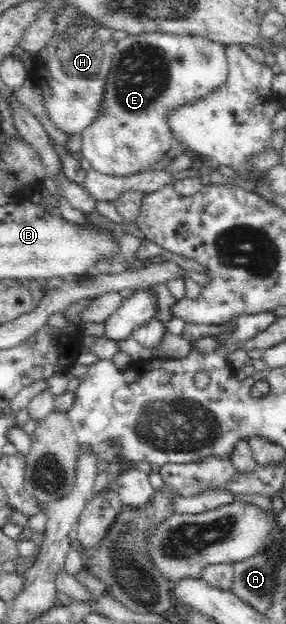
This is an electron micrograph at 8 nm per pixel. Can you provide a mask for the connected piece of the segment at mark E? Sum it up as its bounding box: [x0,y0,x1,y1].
[81,31,228,177]

